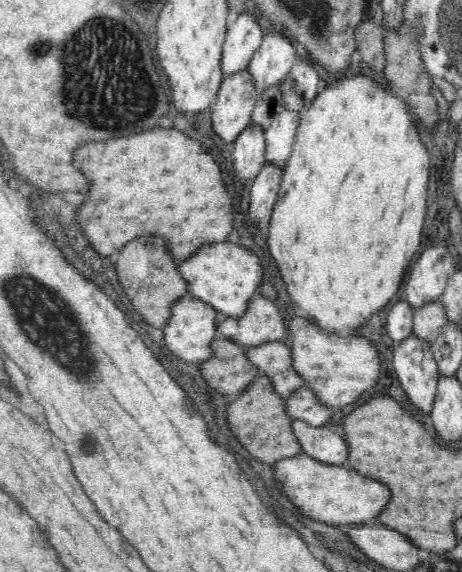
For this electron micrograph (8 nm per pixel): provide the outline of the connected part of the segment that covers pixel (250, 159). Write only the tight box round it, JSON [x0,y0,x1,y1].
[232,124,264,183]

